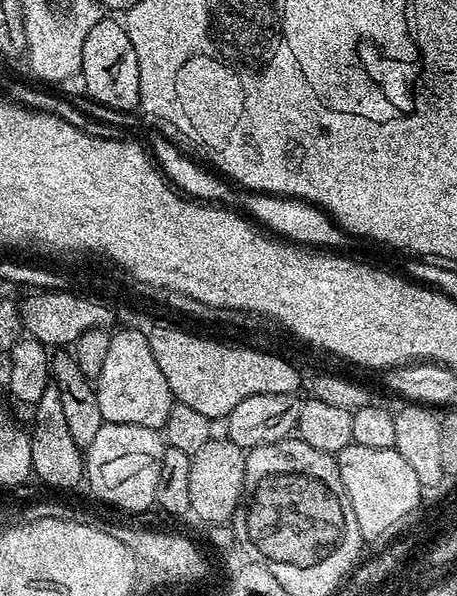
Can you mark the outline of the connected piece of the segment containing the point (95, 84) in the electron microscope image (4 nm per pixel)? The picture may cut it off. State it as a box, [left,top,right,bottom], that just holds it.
[79,17,141,111]

